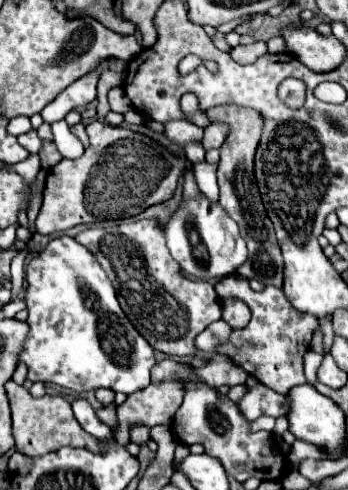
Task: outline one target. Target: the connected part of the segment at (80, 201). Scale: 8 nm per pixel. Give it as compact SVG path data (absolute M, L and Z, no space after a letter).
M94 121L86 127L90 147L78 159L62 159L48 171L36 231L54 235L80 223L118 221L172 199L178 179L192 169L184 155L170 153L154 139L126 127Z

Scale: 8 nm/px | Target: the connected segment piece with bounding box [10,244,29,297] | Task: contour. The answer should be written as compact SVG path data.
M26 244L11 263L11 280L15 280L15 291L13 291L13 296L15 297L21 296L22 283L25 279L24 260L28 253L29 246Z

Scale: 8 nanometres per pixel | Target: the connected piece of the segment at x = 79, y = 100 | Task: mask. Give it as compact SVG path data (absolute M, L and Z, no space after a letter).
M98 71L88 73L70 87L66 87L50 105L42 109L42 117L46 123L54 123L58 119L64 119L68 111L84 107L96 99L96 83L98 83Z

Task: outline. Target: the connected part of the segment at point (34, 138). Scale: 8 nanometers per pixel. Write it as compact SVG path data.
M30 131L30 133L26 133L26 135L20 135L20 137L18 137L18 143L20 143L22 147L26 147L32 155L38 155L40 149L42 149L42 139L36 135L36 131Z

